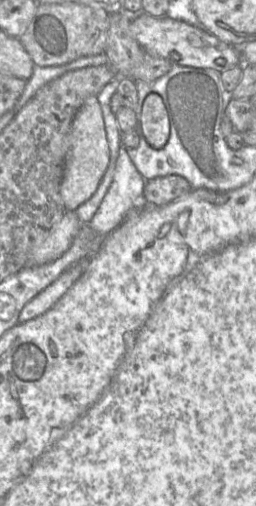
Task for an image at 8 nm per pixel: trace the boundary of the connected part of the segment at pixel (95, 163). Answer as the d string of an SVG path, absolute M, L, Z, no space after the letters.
M96 96L88 97L76 113L68 134L60 196L67 211L75 211L96 192L109 166L110 148L102 109Z

